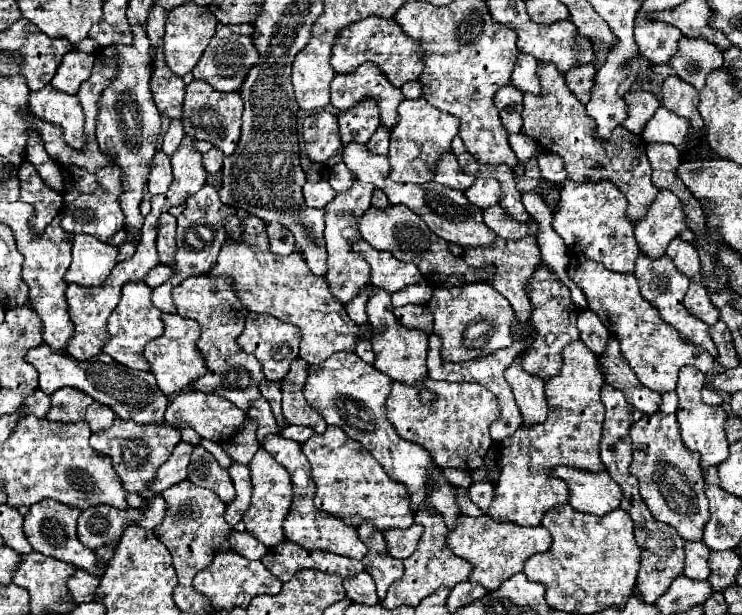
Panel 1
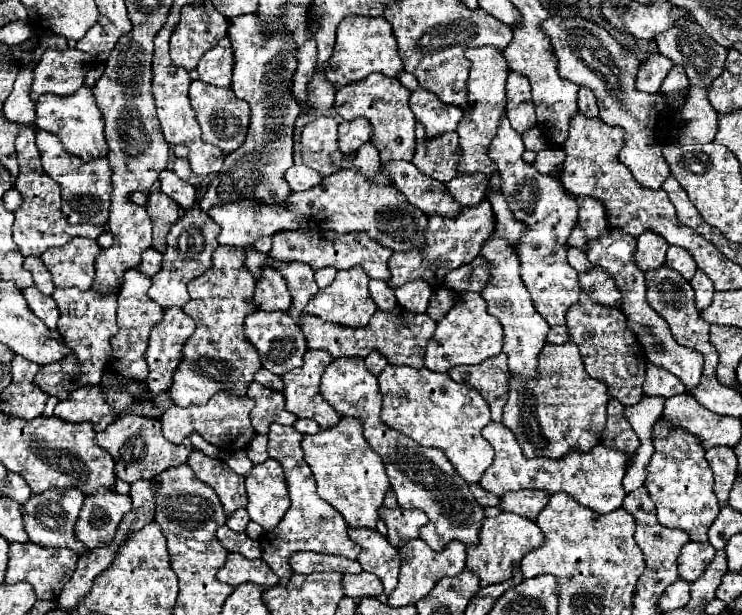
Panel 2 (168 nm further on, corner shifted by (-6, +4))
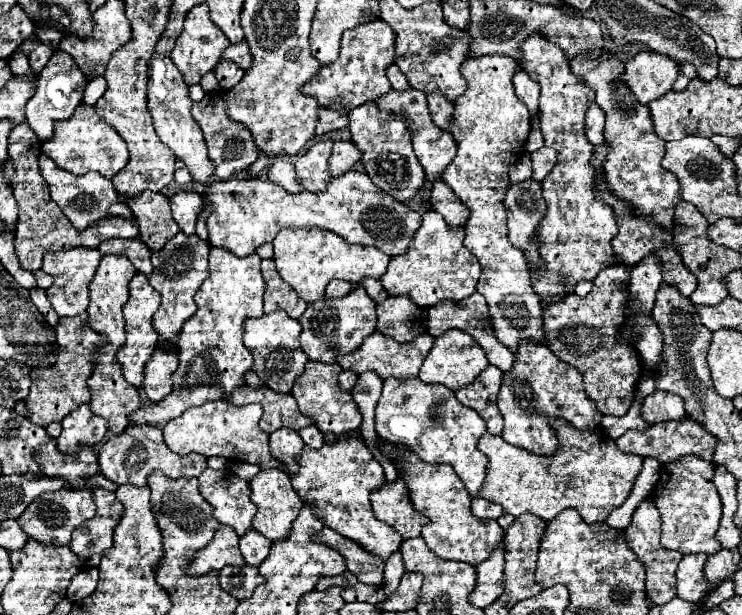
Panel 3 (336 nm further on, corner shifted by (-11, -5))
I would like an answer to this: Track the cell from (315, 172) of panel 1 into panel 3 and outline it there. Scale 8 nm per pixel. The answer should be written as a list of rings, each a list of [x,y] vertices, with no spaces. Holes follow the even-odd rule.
[[[275,158],[271,162],[271,166],[267,168],[267,176],[271,182],[275,184],[281,184],[287,192],[301,192],[297,180],[295,180],[295,170],[293,170],[293,164],[287,162],[287,160],[281,160],[281,158]]]

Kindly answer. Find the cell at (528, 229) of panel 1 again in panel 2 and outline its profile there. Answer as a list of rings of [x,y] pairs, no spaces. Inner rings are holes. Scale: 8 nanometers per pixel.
[[[488,199],[474,207],[462,207],[462,215],[458,219],[440,219],[440,215],[430,217],[430,227],[426,229],[426,247],[422,251],[410,251],[410,253],[394,253],[390,259],[390,271],[392,279],[388,281],[390,287],[400,287],[414,279],[426,279],[434,289],[442,285],[442,279],[446,271],[452,271],[464,263],[470,263],[474,257],[478,257],[484,241],[494,231],[494,211]]]

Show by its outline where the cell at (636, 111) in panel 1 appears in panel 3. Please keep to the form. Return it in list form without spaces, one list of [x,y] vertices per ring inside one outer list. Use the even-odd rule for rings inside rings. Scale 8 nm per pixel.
[[[603,52],[599,58],[591,60],[587,56],[577,56],[569,62],[571,70],[583,78],[583,82],[595,90],[595,102],[605,112],[605,144],[609,146],[607,160],[603,162],[603,176],[607,190],[627,202],[639,216],[647,218],[651,216],[661,228],[667,232],[673,230],[673,214],[675,206],[681,202],[679,196],[679,182],[671,172],[667,172],[661,166],[663,160],[663,148],[665,142],[655,136],[655,130],[651,128],[651,114],[647,112],[647,106],[639,104],[635,96],[631,96],[631,90],[625,84],[619,84],[617,76],[623,72],[623,62]]]

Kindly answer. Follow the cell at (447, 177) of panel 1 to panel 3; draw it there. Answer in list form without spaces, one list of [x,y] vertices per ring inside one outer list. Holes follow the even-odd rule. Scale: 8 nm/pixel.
[[[407,88],[403,92],[397,92],[397,90],[389,90],[387,94],[379,96],[375,100],[375,104],[379,106],[379,110],[383,112],[389,112],[389,114],[401,114],[403,120],[407,122],[407,130],[411,134],[411,142],[413,142],[413,150],[421,162],[421,166],[425,168],[425,174],[427,174],[427,180],[429,182],[435,182],[435,180],[441,180],[441,172],[443,168],[447,168],[447,164],[451,164],[451,160],[455,158],[455,140],[453,136],[447,132],[447,130],[441,130],[433,124],[431,120],[431,114],[427,110],[427,100],[425,100],[425,94],[415,90],[415,88]]]

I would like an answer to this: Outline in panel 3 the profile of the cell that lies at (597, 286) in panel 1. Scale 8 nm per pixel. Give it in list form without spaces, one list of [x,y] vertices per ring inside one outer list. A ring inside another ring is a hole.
[[[653,392],[643,400],[641,416],[647,424],[659,424],[659,422],[669,422],[669,420],[683,420],[685,410],[683,410],[683,400],[677,394],[669,392]]]

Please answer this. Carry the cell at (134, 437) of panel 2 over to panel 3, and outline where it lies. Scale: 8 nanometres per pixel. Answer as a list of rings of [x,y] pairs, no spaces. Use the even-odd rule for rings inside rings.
[[[131,422],[123,434],[107,440],[99,450],[101,474],[115,484],[133,484],[133,486],[145,486],[151,470],[161,470],[169,478],[199,478],[207,468],[205,460],[207,458],[199,454],[179,456],[171,452],[163,440],[163,432],[159,426],[147,426],[135,422]]]

